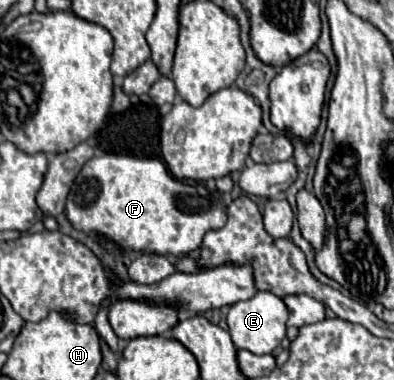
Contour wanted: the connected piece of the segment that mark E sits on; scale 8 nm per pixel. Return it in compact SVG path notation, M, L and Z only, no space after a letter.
M259 292L257 296L237 302L229 308L227 324L229 334L233 338L233 344L237 350L249 350L253 354L271 354L275 348L281 346L285 334L287 334L287 308L279 296L273 296L271 292Z

